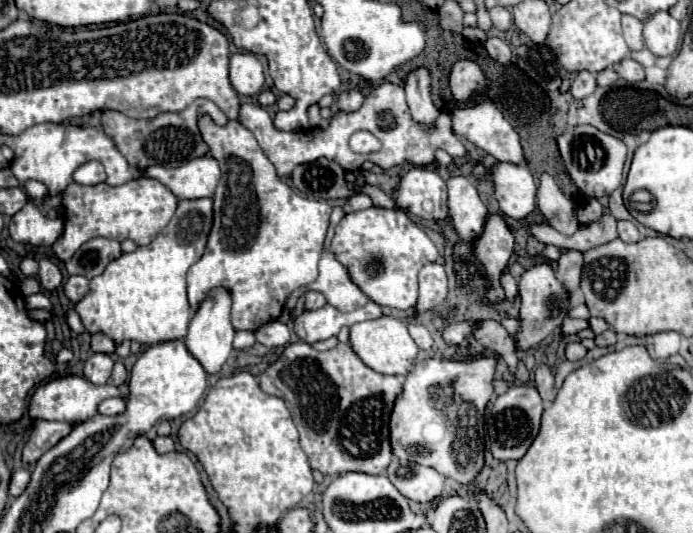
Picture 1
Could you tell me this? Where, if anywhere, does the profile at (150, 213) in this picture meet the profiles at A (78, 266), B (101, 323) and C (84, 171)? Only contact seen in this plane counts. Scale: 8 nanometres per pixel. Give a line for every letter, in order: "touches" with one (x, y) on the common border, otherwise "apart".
A: touches (89, 240)
B: touches (163, 228)
C: touches (88, 185)

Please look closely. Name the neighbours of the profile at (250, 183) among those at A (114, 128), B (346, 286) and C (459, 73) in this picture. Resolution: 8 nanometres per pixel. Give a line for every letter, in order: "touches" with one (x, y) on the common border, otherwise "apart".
A: touches (200, 131)
B: touches (317, 266)
C: apart

